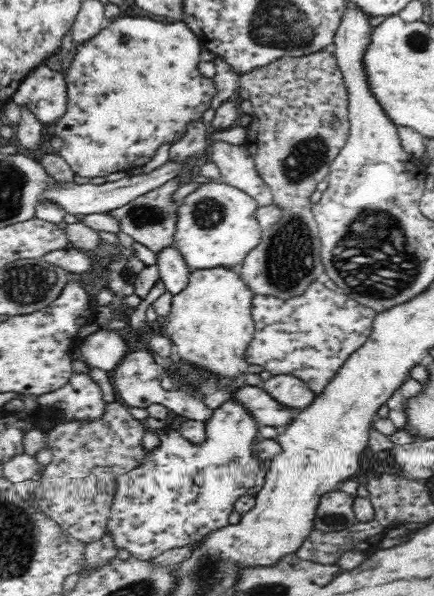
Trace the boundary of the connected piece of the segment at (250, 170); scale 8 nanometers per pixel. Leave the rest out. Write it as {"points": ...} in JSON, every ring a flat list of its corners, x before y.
{"points":[[216,139,210,144,208,159,219,168,221,181,248,193,258,207,273,204,271,188,259,177,251,150,245,145,229,144]]}

